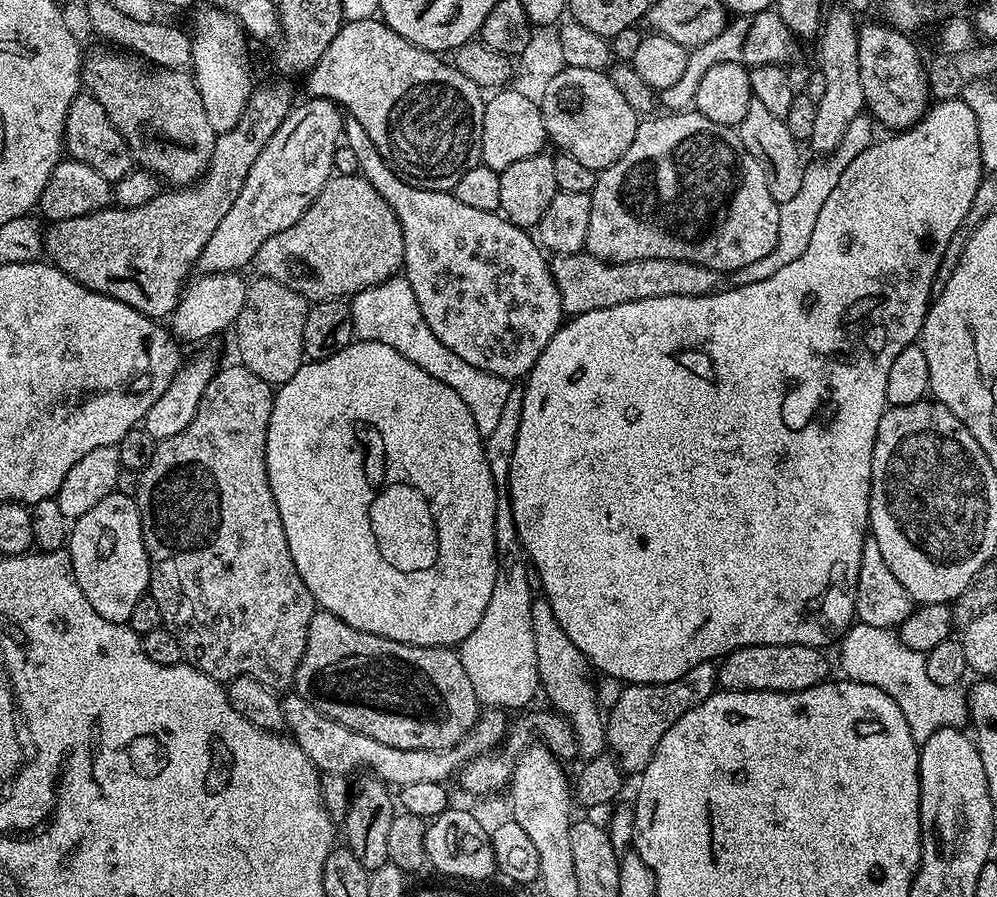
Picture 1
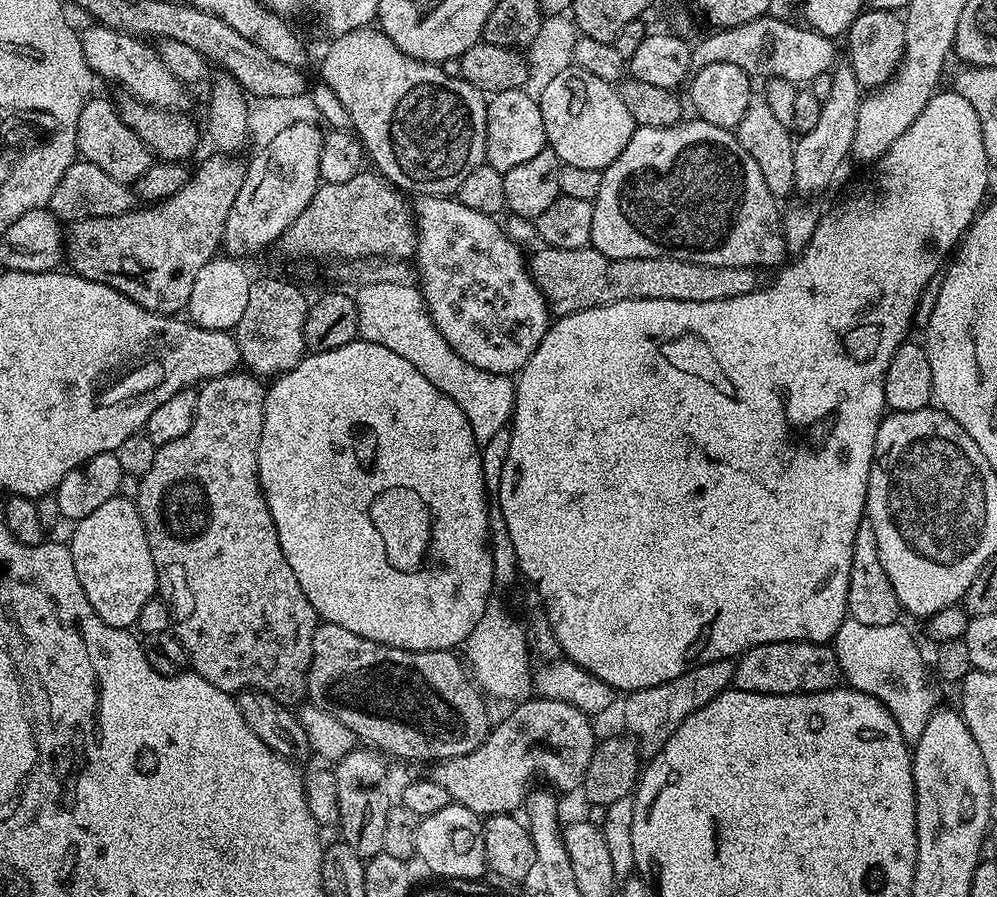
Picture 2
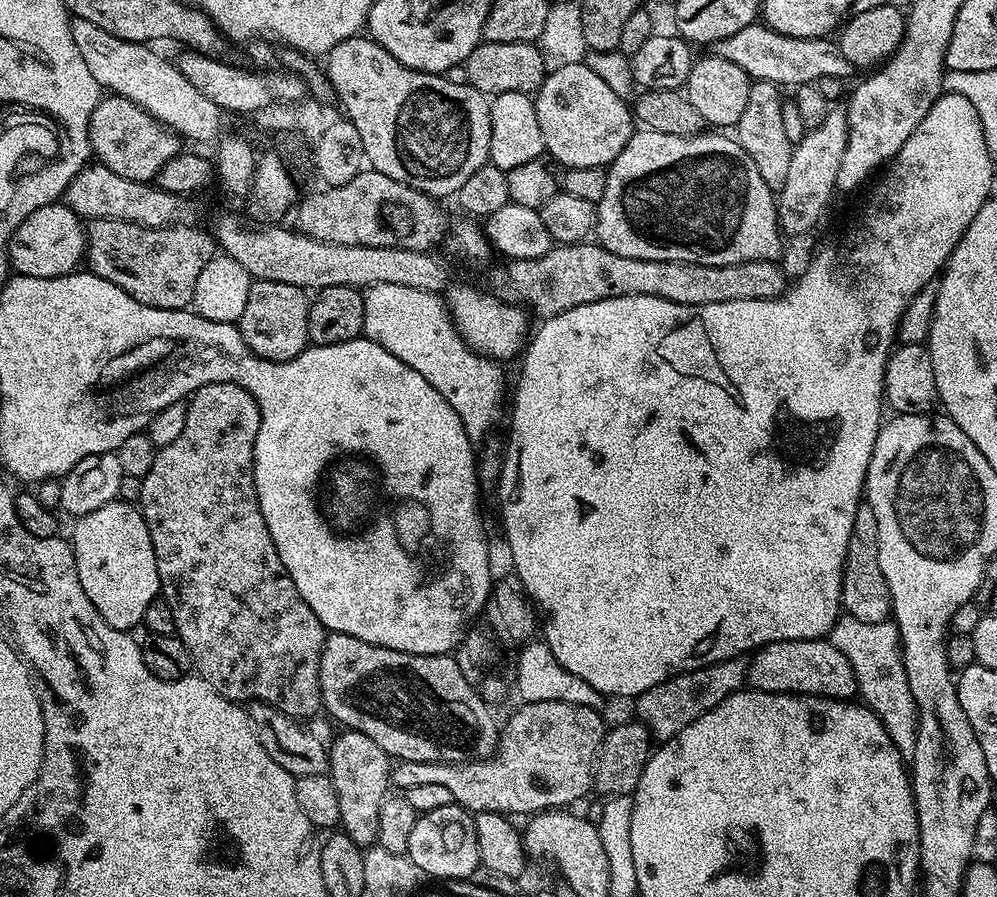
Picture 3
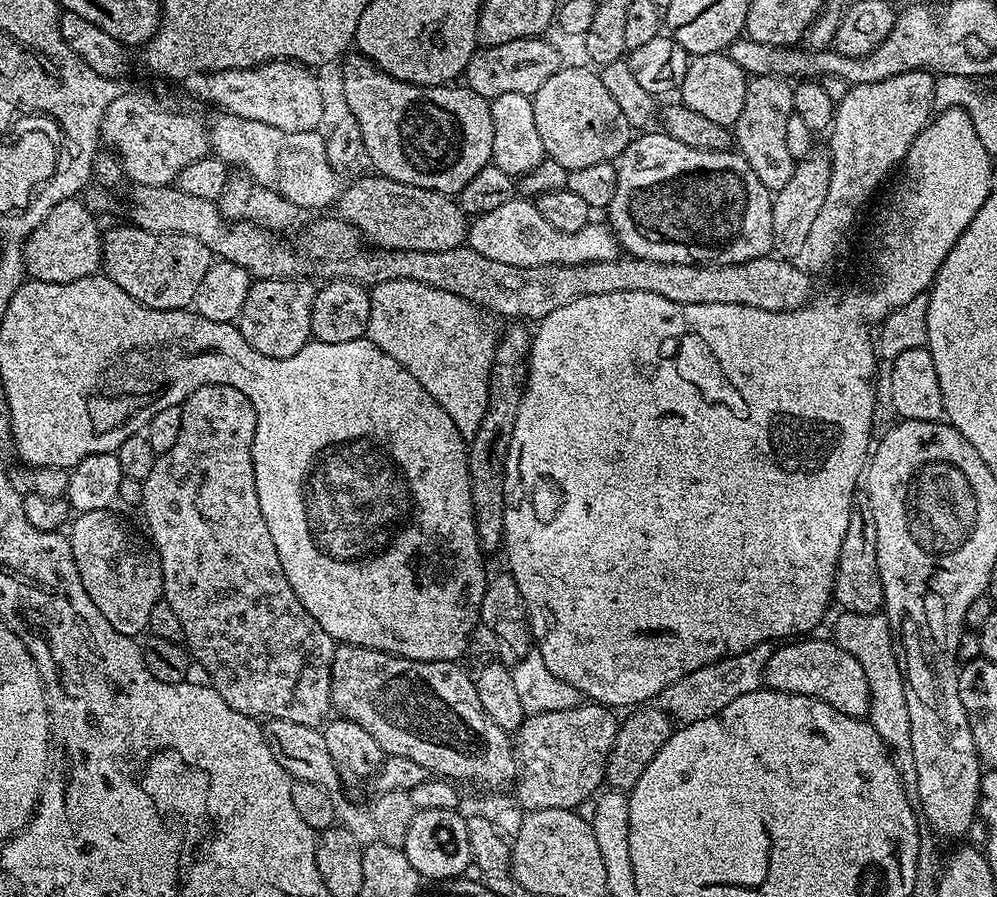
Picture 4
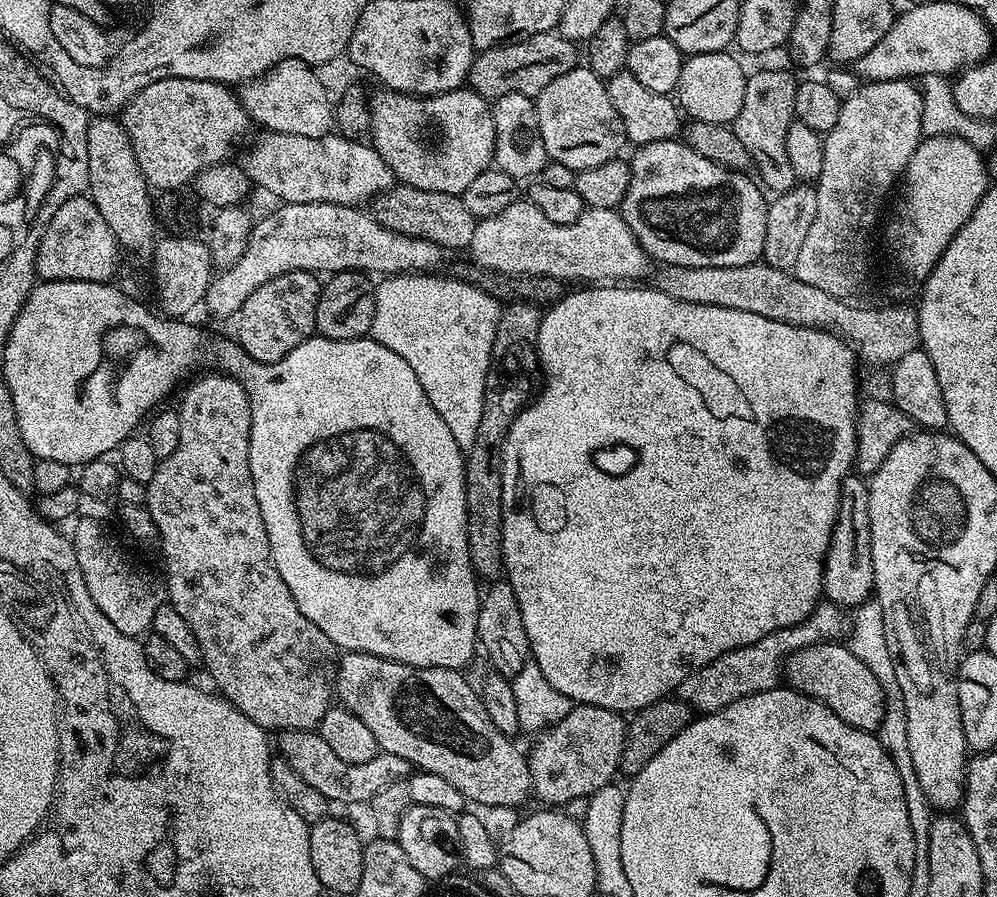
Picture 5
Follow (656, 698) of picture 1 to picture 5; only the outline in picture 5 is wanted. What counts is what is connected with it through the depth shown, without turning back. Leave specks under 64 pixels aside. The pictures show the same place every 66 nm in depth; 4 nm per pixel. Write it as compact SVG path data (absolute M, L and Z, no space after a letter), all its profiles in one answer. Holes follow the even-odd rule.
M821 602L802 622L789 628L774 630L774 634L766 634L766 638L758 638L758 642L745 648L730 650L714 658L714 662L702 666L697 672L692 672L680 684L679 699L700 714L722 710L730 706L730 702L738 702L738 698L777 687L782 680L784 662L790 654L806 646L839 641L845 632L845 613L831 602Z

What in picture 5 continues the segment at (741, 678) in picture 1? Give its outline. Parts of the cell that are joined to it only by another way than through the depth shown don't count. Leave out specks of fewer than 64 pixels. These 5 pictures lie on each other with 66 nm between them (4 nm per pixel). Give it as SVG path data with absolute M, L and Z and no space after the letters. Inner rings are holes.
M843 643L815 644L790 654L784 662L782 676L787 687L822 702L822 706L834 710L842 722L858 730L875 733L883 721L886 709L883 686L874 678L873 671Z

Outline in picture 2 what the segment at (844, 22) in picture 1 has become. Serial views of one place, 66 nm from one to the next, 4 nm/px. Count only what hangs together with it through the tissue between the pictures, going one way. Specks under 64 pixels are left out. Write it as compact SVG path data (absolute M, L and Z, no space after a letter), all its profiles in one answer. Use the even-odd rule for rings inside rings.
M841 63L832 72L830 98L820 102L822 114L818 117L814 130L803 133L795 141L794 182L797 193L822 191L835 178L840 163L849 159L854 142L854 130L858 126L858 106L861 99L862 89L858 78L854 78L854 70L848 63Z

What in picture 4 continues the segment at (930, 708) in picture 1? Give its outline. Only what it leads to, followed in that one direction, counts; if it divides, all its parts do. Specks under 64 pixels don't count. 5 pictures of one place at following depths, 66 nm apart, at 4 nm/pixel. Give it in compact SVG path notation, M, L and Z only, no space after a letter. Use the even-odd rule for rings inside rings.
M857 612L839 613L834 624L832 638L836 644L857 658L866 675L871 702L867 720L878 731L887 745L905 792L918 792L918 774L913 768L913 750L910 739L910 714L906 705L904 676L901 674L899 657L888 618L883 613L870 615Z

